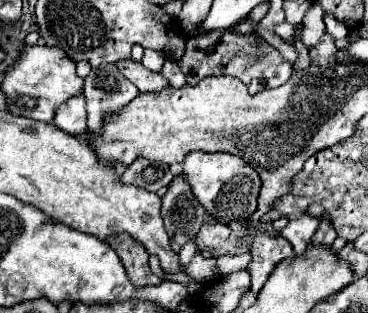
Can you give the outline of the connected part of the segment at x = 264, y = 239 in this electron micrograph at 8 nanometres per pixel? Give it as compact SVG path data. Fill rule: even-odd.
M254 235L252 237L252 261L248 265L248 273L252 277L252 293L258 295L258 291L262 289L262 285L266 283L268 275L272 273L272 269L284 261L284 259L295 257L292 246L288 241L284 241L284 237L276 235Z

